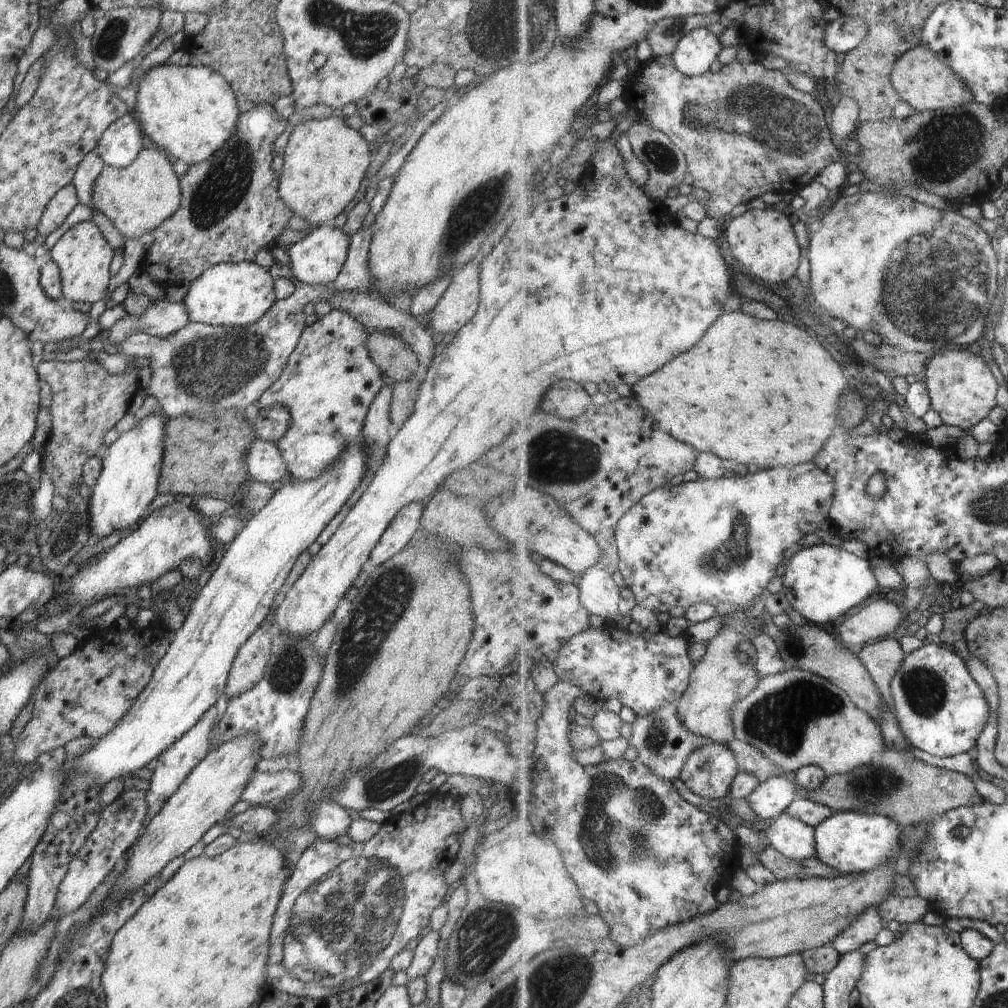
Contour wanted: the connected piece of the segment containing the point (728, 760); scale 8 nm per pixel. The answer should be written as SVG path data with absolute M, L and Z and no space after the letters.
M715 742L694 751L682 779L695 794L705 799L719 799L731 795L740 771L739 757L734 750Z

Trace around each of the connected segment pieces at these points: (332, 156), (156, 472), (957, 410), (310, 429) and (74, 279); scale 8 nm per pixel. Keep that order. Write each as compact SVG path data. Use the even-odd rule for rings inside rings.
M339 114L295 126L283 154L280 198L292 214L317 227L345 212L344 208L356 198L373 159L370 144L359 131L348 127Z
M151 414L140 419L130 430L120 435L114 444L109 445L106 458L101 459L102 470L96 484L92 486L88 500L88 526L92 542L110 536L115 530L126 530L135 526L144 513L149 510L152 500L158 495L158 480L162 468L162 454L165 451L166 424L161 414Z
M949 348L946 353L937 354L927 365L926 382L933 400L933 408L939 412L944 424L963 428L970 431L976 424L980 424L996 406L998 406L998 380L992 368L986 364L982 355L974 354L968 350Z
M331 310L312 325L305 326L298 346L288 357L286 368L280 374L280 378L257 400L260 411L263 407L280 404L292 416L288 432L276 442L276 448L286 463L289 479L308 482L320 478L322 472L330 468L348 446L361 441L362 427L369 406L388 382L368 354L368 335L369 331L356 318L341 310Z
M91 220L75 224L65 231L49 252L49 259L60 269L63 296L72 302L88 302L91 305L104 300L111 278L110 262L114 251Z

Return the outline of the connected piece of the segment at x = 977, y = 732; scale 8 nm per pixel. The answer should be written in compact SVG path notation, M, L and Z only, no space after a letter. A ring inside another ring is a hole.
M940 642L925 644L920 650L907 654L902 668L894 678L892 692L896 698L895 708L902 730L909 738L909 742L934 756L956 756L978 747L980 737L986 730L993 711L984 689L975 676L972 676L967 661Z

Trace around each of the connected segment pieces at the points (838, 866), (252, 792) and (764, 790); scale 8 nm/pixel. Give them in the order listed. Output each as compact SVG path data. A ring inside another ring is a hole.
M855 810L835 812L817 827L816 857L844 875L874 872L898 860L903 848L903 832L904 828L886 815L872 816Z
M288 769L277 773L254 771L241 798L253 806L273 806L302 788L302 776Z
M775 776L761 782L749 799L758 816L778 820L798 796L796 785L790 778Z

